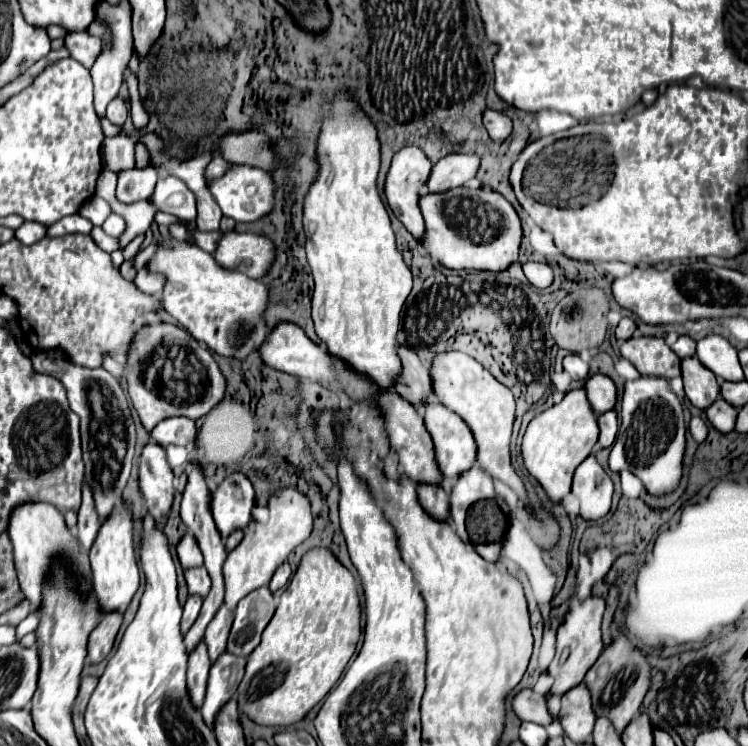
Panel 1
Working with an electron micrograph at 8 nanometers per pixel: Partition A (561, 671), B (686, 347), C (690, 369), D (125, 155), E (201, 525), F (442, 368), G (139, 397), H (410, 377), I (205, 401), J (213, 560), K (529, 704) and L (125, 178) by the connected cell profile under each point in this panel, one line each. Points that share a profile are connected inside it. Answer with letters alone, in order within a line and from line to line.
A
B
C
D
E J
F
G I
H
K
L

